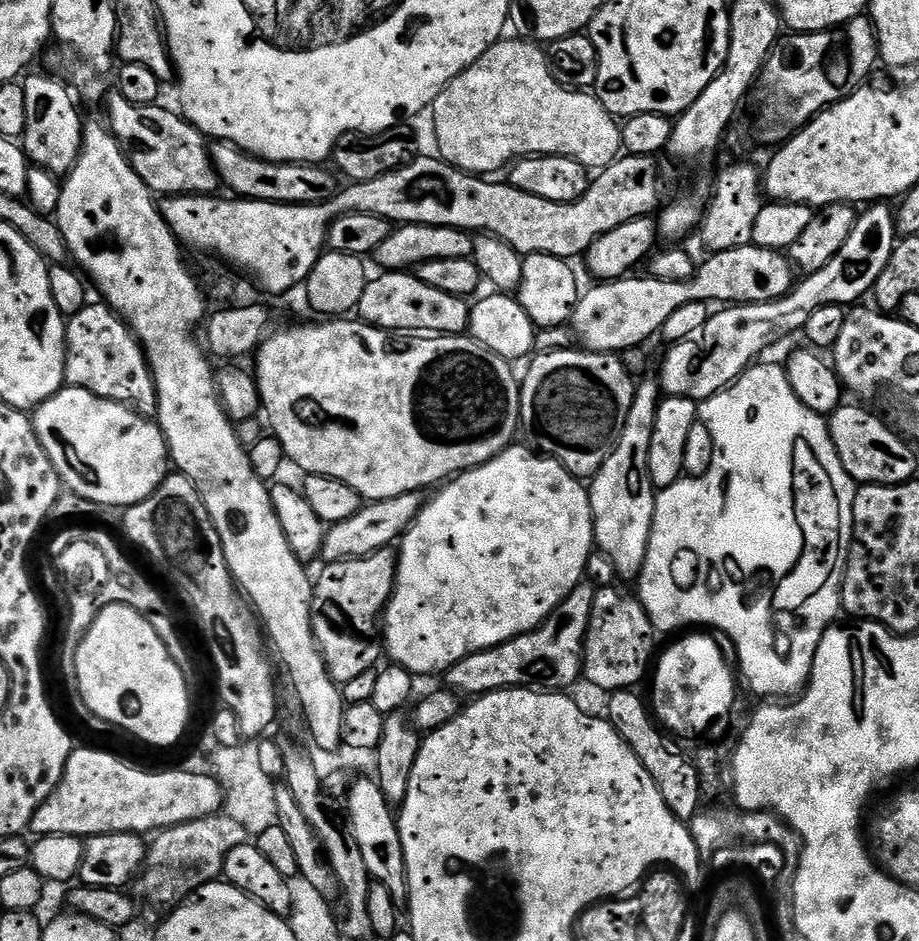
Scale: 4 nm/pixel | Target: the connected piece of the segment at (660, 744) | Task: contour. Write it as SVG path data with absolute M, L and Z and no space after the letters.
M631 689L611 693L608 719L646 766L647 772L656 780L672 812L680 820L689 822L699 812L700 796L702 797L704 792L700 782L699 767L666 742L665 733L657 726L649 705L647 703L645 705L637 694L637 691Z

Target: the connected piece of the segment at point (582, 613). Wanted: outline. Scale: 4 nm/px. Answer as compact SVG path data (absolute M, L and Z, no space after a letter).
M582 582L578 586L574 586L574 590L570 590L570 594L540 627L522 634L510 642L502 642L498 646L462 658L462 662L450 666L448 671L443 673L442 680L448 683L445 685L449 689L455 690L464 698L484 696L487 692L497 692L503 688L536 688L539 686L544 690L571 689L574 683L581 679L584 671L584 639L590 626L590 614L594 606L595 593L596 588L591 583Z

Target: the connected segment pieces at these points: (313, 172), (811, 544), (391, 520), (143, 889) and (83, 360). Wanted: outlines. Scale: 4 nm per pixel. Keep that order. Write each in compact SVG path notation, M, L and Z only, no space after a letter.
M212 140L208 153L220 176L221 185L225 189L229 188L233 197L241 200L261 200L275 204L325 204L327 200L333 200L342 188L337 173L328 166L270 162L251 156L246 150L234 146L234 142L225 140Z
M756 362L748 367L740 377L737 378L736 383L729 388L725 388L723 392L714 394L710 398L699 401L698 404L698 420L699 423L704 424L710 430L710 434L714 438L714 462L712 468L706 470L704 476L688 476L675 480L668 488L659 489L656 493L656 505L654 506L654 522L652 523L652 533L650 534L650 542L646 550L646 558L644 559L644 569L641 570L638 577L638 585L640 584L640 592L638 591L638 598L644 604L644 609L648 611L648 616L652 619L653 629L657 633L676 632L679 628L691 629L691 624L709 624L712 628L717 628L720 632L725 632L726 635L732 639L732 644L736 647L736 656L740 659L740 670L738 672L741 676L744 675L746 679L752 683L752 688L758 695L764 696L760 698L792 698L797 695L807 685L808 676L812 673L812 663L814 662L814 654L818 650L818 642L822 638L825 630L837 619L836 615L841 615L842 605L840 602L840 588L844 584L844 567L848 565L848 547L852 544L852 527L854 526L854 498L856 497L856 489L858 487L855 480L850 478L850 474L846 474L846 466L842 466L842 458L838 458L838 450L832 441L832 429L829 421L825 419L821 413L810 410L802 402L800 395L794 390L792 380L788 376L787 371L783 367L780 368L776 364L764 364L765 362Z
M411 492L410 494L398 494L398 498L365 503L358 510L358 514L354 514L354 518L346 518L344 522L333 524L325 531L323 559L328 562L357 560L395 545L419 516L422 507L420 498L422 498L420 492Z
M225 814L207 816L190 823L176 824L159 831L150 842L145 865L132 886L132 892L140 907L140 916L148 922L158 924L169 915L190 893L201 886L213 883L224 871L226 855L234 847L249 841L250 835L244 826Z
M89 302L85 304L82 310L78 310L78 314L67 317L66 327L64 330L64 345L66 346L66 370L64 371L64 379L73 388L85 388L90 390L96 396L101 396L107 400L113 400L119 404L126 404L129 408L135 408L137 412L142 412L145 414L152 414L157 411L156 406L156 382L152 377L152 367L148 365L148 358L144 355L144 349L140 346L140 341L137 340L135 334L133 334L132 329L108 307L107 304L103 302Z

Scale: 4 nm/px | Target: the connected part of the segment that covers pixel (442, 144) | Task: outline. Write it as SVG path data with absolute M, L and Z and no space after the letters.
M502 38L494 46L490 46L490 50L486 50L486 54L482 54L482 58L478 58L478 62L474 62L474 66L470 66L462 74L458 74L458 78L454 78L448 83L442 90L442 94L438 94L438 98L432 103L430 117L432 116L432 128L436 131L436 144L440 147L439 159L453 164L455 168L460 168L464 172L473 174L496 174L492 172L498 171L499 168L507 169L513 162L523 160L525 156L565 156L574 158L582 167L589 170L603 170L613 164L622 152L621 125L618 123L617 117L611 116L591 91L566 88L563 84L558 83L555 74L552 73L552 68L548 65L545 49L539 43L528 38L508 39Z

